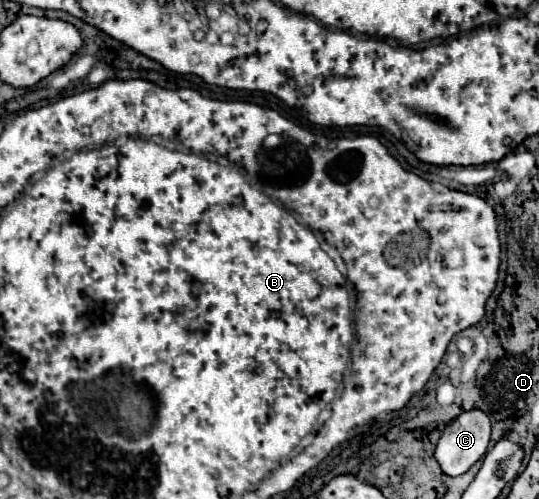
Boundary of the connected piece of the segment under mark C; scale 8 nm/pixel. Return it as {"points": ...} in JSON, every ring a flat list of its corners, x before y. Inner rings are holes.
{"points":[[472,409,456,417,438,439,434,459,448,477,464,475,490,443,490,419,486,413]]}

